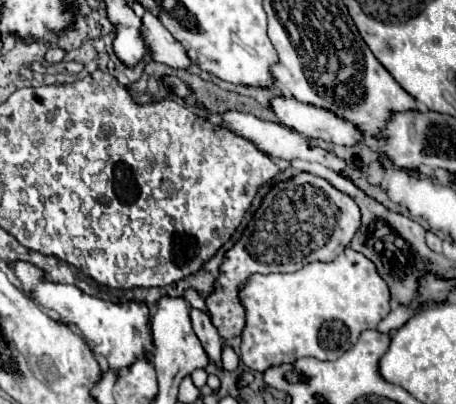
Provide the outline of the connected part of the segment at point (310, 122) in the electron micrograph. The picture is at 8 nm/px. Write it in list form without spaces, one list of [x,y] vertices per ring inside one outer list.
[[[275,98],[271,102],[271,110],[279,118],[279,122],[307,138],[321,138],[325,142],[343,146],[353,146],[357,142],[355,126],[343,122],[341,118],[335,118],[335,114],[327,110],[297,102],[295,98]]]

